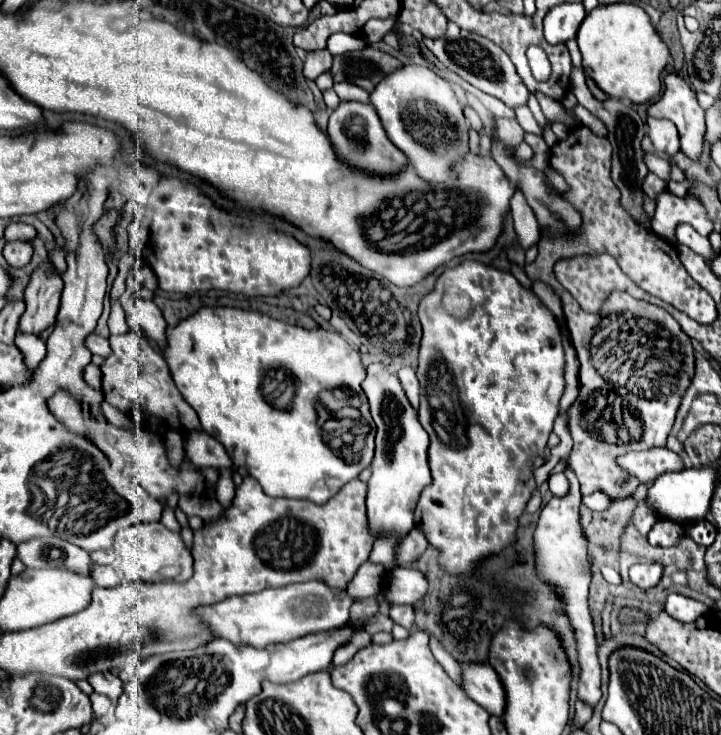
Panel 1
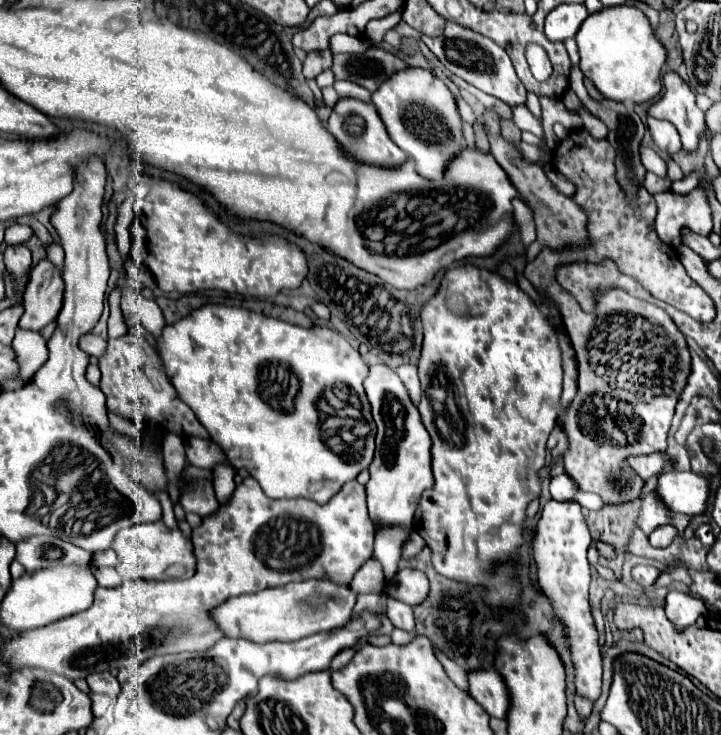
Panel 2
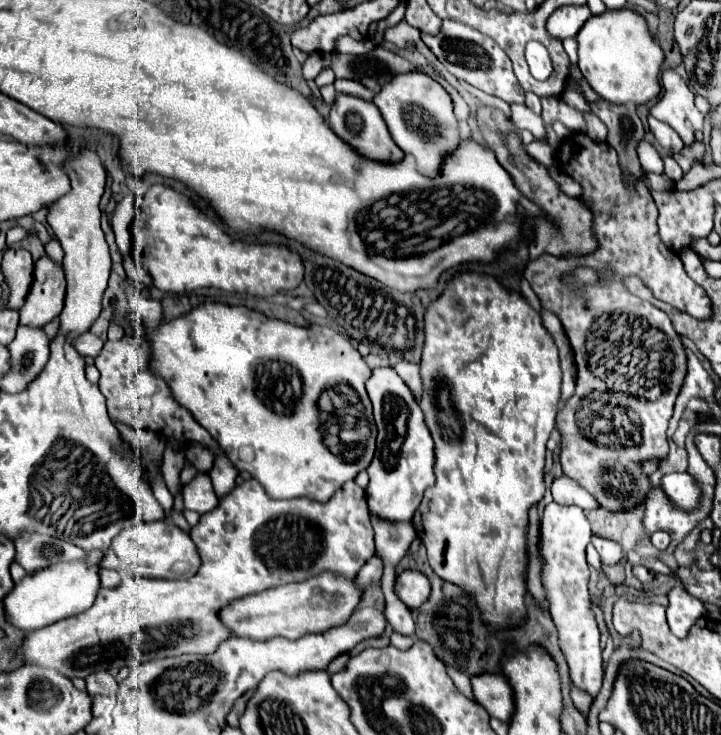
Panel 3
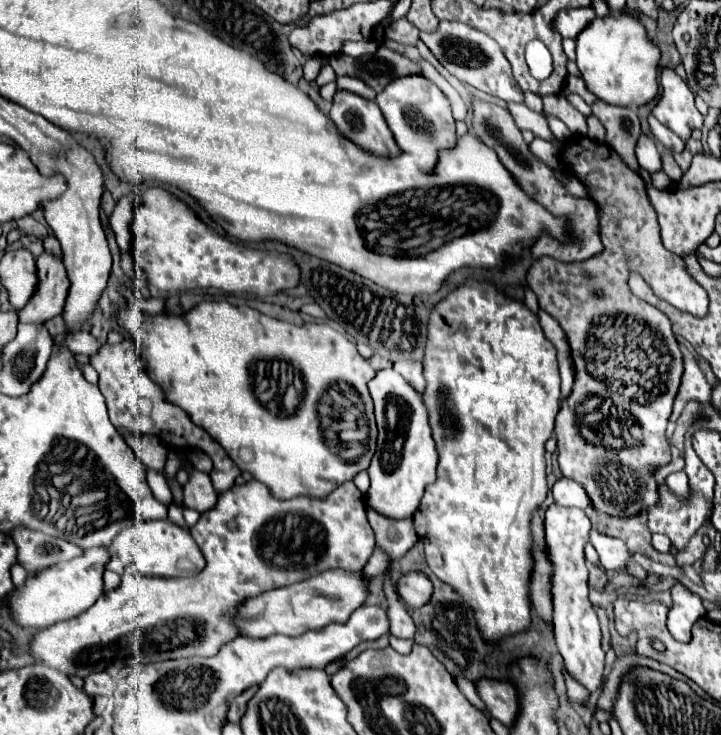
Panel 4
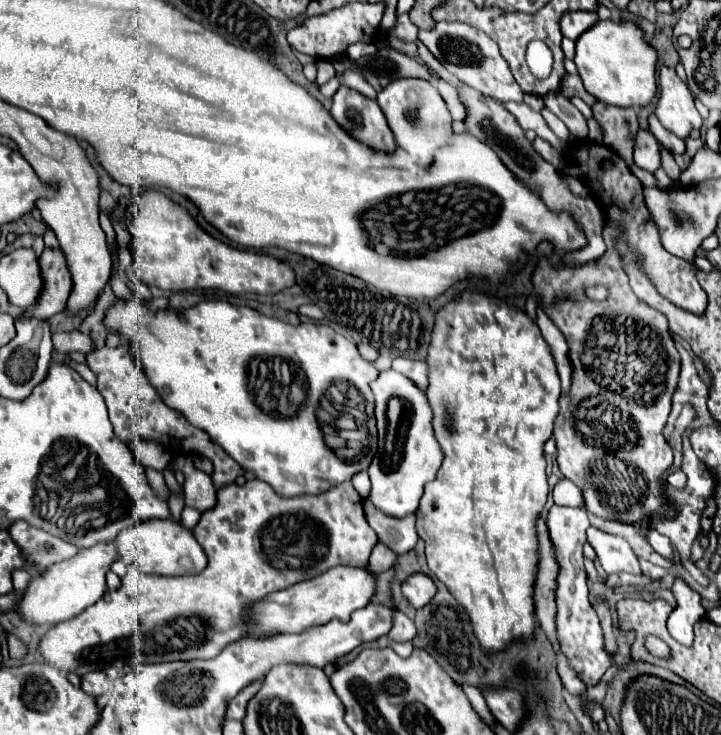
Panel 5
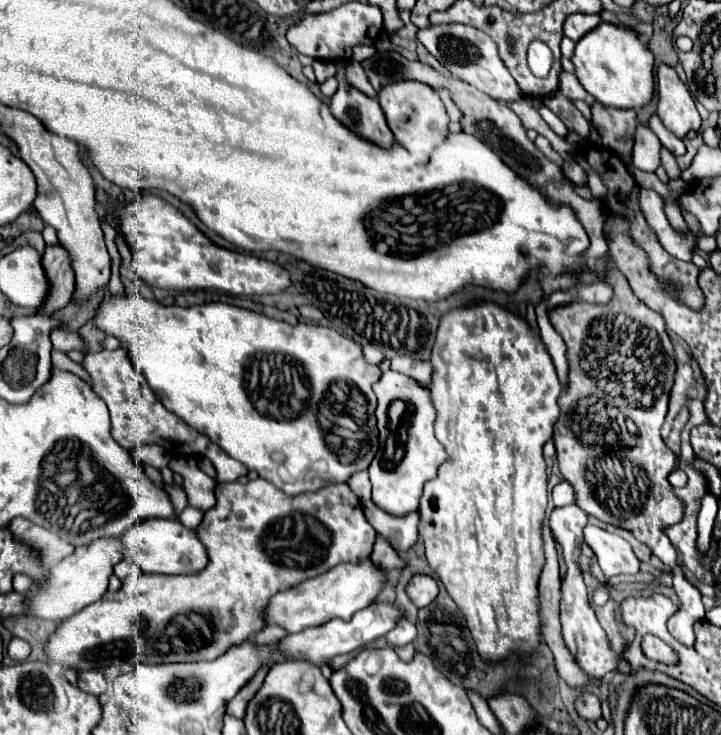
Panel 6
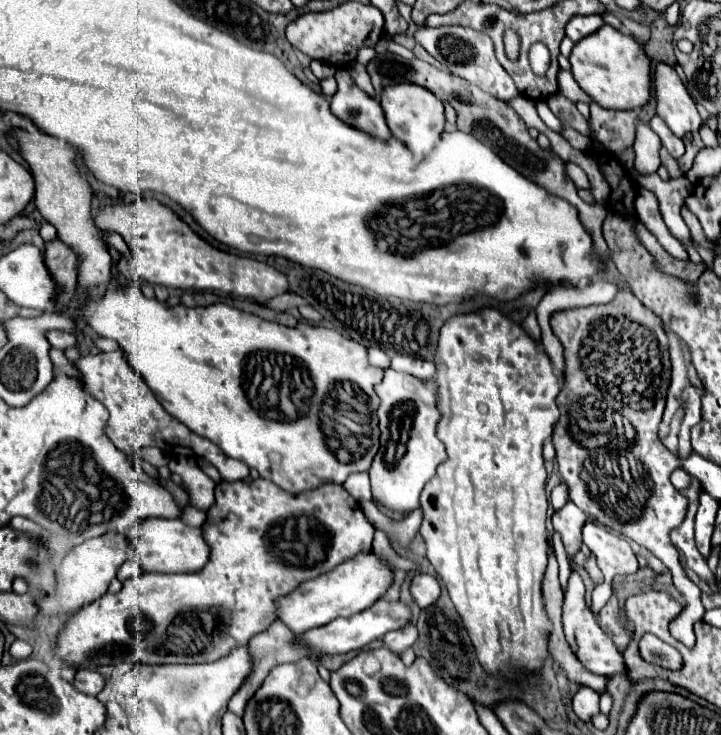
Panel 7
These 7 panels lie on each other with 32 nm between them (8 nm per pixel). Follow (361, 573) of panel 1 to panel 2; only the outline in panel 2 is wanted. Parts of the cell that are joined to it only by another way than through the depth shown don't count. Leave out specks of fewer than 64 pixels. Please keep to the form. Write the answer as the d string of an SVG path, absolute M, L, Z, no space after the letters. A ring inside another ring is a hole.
M368 560L354 576L352 580L352 588L358 592L358 594L368 594L368 592L380 592L382 590L382 582L384 582L384 576L382 576L382 564L378 560Z

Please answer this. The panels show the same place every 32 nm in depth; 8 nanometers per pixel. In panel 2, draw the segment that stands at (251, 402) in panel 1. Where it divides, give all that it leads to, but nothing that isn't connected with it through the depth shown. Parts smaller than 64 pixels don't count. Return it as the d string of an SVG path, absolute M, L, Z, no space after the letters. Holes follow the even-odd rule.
M204 304L204 306L200 306L200 308L196 308L196 310L192 310L192 312L190 312L190 314L188 314L188 316L184 316L184 318L180 318L180 322L178 322L178 320L176 320L176 324L166 324L166 326L164 326L164 328L162 328L162 334L160 334L160 336L158 336L158 338L156 338L156 344L154 344L154 346L156 346L156 352L158 352L158 356L160 356L160 360L162 360L162 364L164 364L164 374L166 374L166 376L168 376L168 380L170 380L170 384L172 384L172 386L174 386L174 388L176 388L176 392L178 392L178 396L180 396L180 400L184 400L184 404L188 404L188 406L190 406L190 408L192 408L192 412L194 412L194 414L196 414L196 418L198 418L198 420L200 420L200 424L202 424L202 426L204 426L204 428L206 428L206 430L208 430L208 434L210 434L210 436L212 436L212 440L214 440L214 442L216 442L216 444L218 444L218 446L220 446L220 448L222 448L222 450L224 450L224 454L226 454L226 458L228 458L228 462L230 462L230 464L232 464L232 466L234 466L234 468L236 468L236 470L240 470L240 468L244 468L244 470L248 470L248 472L250 472L250 476L252 476L252 478L256 478L256 480L258 480L258 482L260 482L260 486L262 486L262 490L264 490L264 492L266 492L266 496L270 496L270 498L308 498L308 500L314 500L314 502L318 502L318 504L326 504L326 502L328 502L328 500L330 500L330 498L332 498L332 496L334 496L334 494L336 494L336 492L338 492L338 490L340 490L340 488L342 488L342 484L344 484L344 482L348 482L348 480L352 480L352 478L356 478L356 476L358 476L358 474L360 474L360 472L362 472L362 470L364 470L364 468L368 468L368 466L370 466L370 462L372 462L372 456L374 456L374 436L376 436L376 424L374 424L374 420L372 420L372 414L370 414L370 402L368 402L368 398L366 398L366 392L364 392L364 388L348 388L348 386L362 386L362 382L364 382L364 378L366 378L366 376L368 376L368 366L366 366L366 364L364 364L364 360L362 360L362 356L360 356L360 352L358 352L358 350L354 350L354 348L352 348L352 346L350 346L350 342L348 342L348 340L346 340L346 338L344 338L344 336L342 336L342 334L340 334L340 332L336 332L336 330L332 330L332 328L326 328L326 326L312 326L312 328L300 328L300 326L294 326L294 324L288 324L288 322L282 322L282 320L276 320L276 318L268 318L268 316L264 316L264 314L258 314L258 312L252 312L252 310L246 310L246 308L238 308L238 306L224 306L224 304ZM348 424L354 424L354 426L352 426L352 428L350 428L350 430L352 430L352 432L354 432L354 434L356 434L356 436L358 436L358 440L356 440L356 452L360 452L360 450L362 450L362 452L360 452L360 458L358 458L358 460L356 460L356 452L352 452L352 450L348 450L348 446L346 446L346 444L344 444L344 442L342 442L342 440L340 440L340 430L346 430L346 426L348 426Z

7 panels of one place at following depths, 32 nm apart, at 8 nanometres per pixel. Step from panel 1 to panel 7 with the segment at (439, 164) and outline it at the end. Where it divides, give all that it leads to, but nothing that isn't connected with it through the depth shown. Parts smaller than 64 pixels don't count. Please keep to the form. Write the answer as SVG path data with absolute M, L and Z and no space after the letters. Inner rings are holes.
M392 84L384 88L380 100L388 128L392 136L402 140L414 154L416 160L424 160L424 156L440 142L440 134L444 132L444 106L440 98L436 98L430 90L416 84Z

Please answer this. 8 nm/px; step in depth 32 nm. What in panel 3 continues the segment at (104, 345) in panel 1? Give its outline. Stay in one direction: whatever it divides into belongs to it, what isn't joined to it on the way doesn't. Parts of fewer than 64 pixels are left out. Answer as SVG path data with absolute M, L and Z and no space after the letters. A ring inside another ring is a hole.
M84 332L84 334L80 334L80 336L72 342L72 346L74 346L80 354L84 354L84 356L98 356L98 352L100 352L102 346L104 346L104 342L102 342L98 336L94 336L92 332Z

